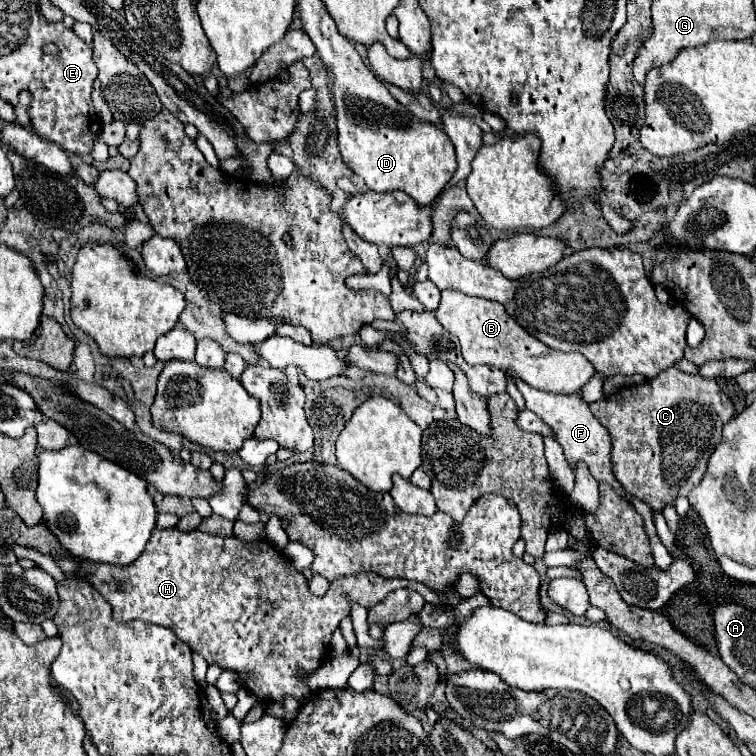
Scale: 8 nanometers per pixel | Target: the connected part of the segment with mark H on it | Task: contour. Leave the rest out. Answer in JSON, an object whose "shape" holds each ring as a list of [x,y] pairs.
{"shape":[[[155,528],[155,530],[153,530],[153,536],[151,536],[151,540],[149,540],[149,548],[145,548],[145,552],[143,552],[133,564],[129,564],[129,566],[121,567],[111,564],[93,564],[93,562],[81,560],[81,558],[77,558],[77,562],[79,562],[77,576],[79,576],[79,578],[85,578],[89,584],[93,582],[93,586],[101,592],[101,596],[105,596],[105,600],[107,600],[107,596],[109,596],[109,604],[111,604],[111,608],[113,608],[113,620],[115,620],[115,622],[143,620],[143,622],[157,624],[157,626],[163,626],[163,628],[173,630],[183,642],[189,644],[189,648],[191,648],[193,652],[201,654],[201,656],[207,660],[207,664],[217,664],[217,666],[221,666],[223,670],[233,670],[233,672],[239,676],[239,684],[241,684],[245,690],[253,692],[260,701],[273,700],[273,702],[283,702],[285,696],[293,696],[293,698],[297,698],[297,700],[303,700],[303,698],[306,698],[310,694],[309,689],[299,680],[299,676],[301,676],[301,674],[311,674],[311,672],[315,672],[315,670],[323,664],[323,658],[327,658],[327,654],[331,652],[331,634],[333,634],[333,630],[335,630],[335,628],[339,626],[339,622],[351,612],[349,602],[357,602],[357,604],[361,604],[361,606],[365,606],[365,608],[368,609],[371,608],[371,606],[375,606],[377,602],[385,600],[385,596],[387,596],[389,592],[397,590],[397,588],[415,590],[415,592],[419,592],[429,604],[441,604],[441,602],[443,602],[443,604],[447,604],[447,606],[455,606],[455,604],[459,604],[459,602],[463,600],[455,590],[449,590],[449,592],[439,594],[439,592],[433,592],[433,590],[425,588],[421,582],[411,582],[411,580],[401,580],[401,578],[385,580],[385,578],[381,578],[381,576],[373,576],[373,572],[367,572],[367,574],[363,572],[361,576],[349,576],[349,578],[333,580],[331,586],[329,586],[329,590],[327,590],[327,594],[319,598],[319,596],[313,596],[313,594],[309,592],[309,586],[307,586],[305,576],[303,576],[301,572],[297,572],[295,566],[289,562],[289,558],[287,558],[283,552],[279,552],[275,546],[271,546],[269,540],[263,538],[263,540],[255,540],[255,542],[245,542],[245,540],[241,540],[241,538],[237,538],[237,536],[227,536],[227,538],[223,538],[223,536],[211,536],[211,534],[205,534],[205,532],[199,532],[199,530],[181,532],[181,530],[177,530],[177,528],[169,528],[169,530],[157,530],[157,528]]]}

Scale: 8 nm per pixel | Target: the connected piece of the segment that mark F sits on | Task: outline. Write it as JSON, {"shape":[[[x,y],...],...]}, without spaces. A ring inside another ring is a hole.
{"shape":[[[515,378],[515,384],[517,384],[519,392],[523,394],[527,408],[529,408],[531,412],[535,412],[543,422],[547,422],[547,424],[553,428],[555,438],[557,438],[557,442],[563,446],[569,464],[575,466],[577,460],[587,462],[589,472],[593,474],[595,480],[605,480],[605,482],[609,482],[609,484],[619,492],[619,496],[627,498],[623,486],[617,482],[617,478],[615,478],[613,472],[611,472],[611,464],[609,464],[609,448],[611,448],[611,444],[609,444],[609,434],[607,434],[607,430],[601,426],[601,422],[591,414],[589,404],[587,404],[585,400],[581,400],[577,394],[553,394],[553,392],[537,390],[537,388],[525,384],[521,378]]]}

